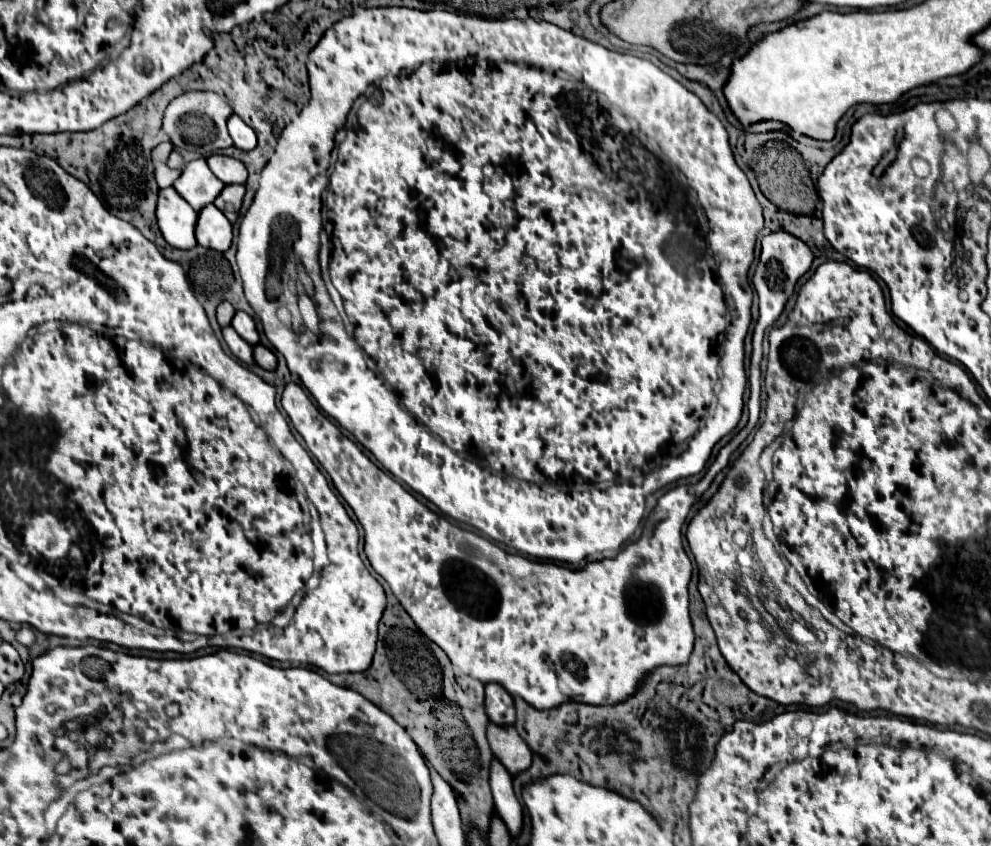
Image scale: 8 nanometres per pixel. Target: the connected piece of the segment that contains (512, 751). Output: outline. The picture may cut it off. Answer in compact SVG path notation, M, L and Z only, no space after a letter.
M488 724L488 742L490 748L502 766L516 776L518 772L524 772L532 764L532 752L526 746L526 742L518 736L516 728L498 728L494 724Z

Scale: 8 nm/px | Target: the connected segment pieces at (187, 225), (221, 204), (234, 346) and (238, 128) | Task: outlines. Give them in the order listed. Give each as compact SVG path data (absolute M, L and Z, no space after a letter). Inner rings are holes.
M162 188L158 194L156 218L164 240L174 246L188 250L196 246L194 226L196 226L196 212L178 196L174 188Z
M224 186L224 190L218 194L218 198L214 200L214 206L218 210L224 212L224 216L230 222L236 222L238 218L238 210L242 206L242 198L244 198L244 186Z
M232 326L222 328L222 336L224 336L224 340L230 346L230 350L232 350L234 356L238 356L246 364L254 362L254 358L252 358L252 346L244 338L240 338Z
M232 116L228 120L228 132L230 132L236 148L246 150L246 152L256 148L256 134L240 116Z

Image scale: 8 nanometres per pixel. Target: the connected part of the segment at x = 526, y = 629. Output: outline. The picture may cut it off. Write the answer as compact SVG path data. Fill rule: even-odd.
M774 232L774 234L768 234L762 238L762 252L760 252L760 262L756 266L756 272L754 272L754 278L752 278L752 284L754 284L754 290L758 292L758 300L760 300L760 316L758 316L758 322L754 326L754 336L752 336L752 344L754 344L754 350L752 350L752 360L750 360L750 400L748 400L748 422L746 426L742 428L742 432L738 432L720 452L718 456L714 458L714 462L710 464L710 468L706 470L704 478L698 482L698 484L692 484L692 486L676 486L672 490L668 490L656 504L656 508L650 512L646 524L644 524L644 530L642 530L642 536L628 544L616 558L610 558L610 560L600 560L600 562L590 562L586 564L582 570L568 570L566 566L556 566L552 562L532 562L524 556L518 556L518 554L508 554L504 552L500 546L496 546L494 542L486 540L484 536L476 534L476 532L470 532L470 530L462 530L454 524L450 524L446 518L434 514L432 510L428 510L424 504L420 504L412 494L408 494L402 484L398 484L390 474L386 474L384 470L380 470L364 452L360 452L360 448L356 446L356 442L352 442L348 436L344 436L340 432L340 428L328 418L324 416L316 406L314 402L310 400L310 396L306 394L306 390L294 382L286 384L286 390L282 394L282 408L286 410L288 418L292 420L294 428L302 434L308 450L316 456L316 460L324 466L324 470L328 472L328 476L332 478L332 484L334 488L340 492L340 496L350 504L350 508L354 510L358 522L362 524L364 532L366 532L366 556L372 564L372 568L388 582L390 590L394 592L394 596L400 600L400 604L404 606L404 610L412 616L412 620L416 622L416 626L432 640L436 642L446 654L448 658L452 660L452 664L456 664L464 674L480 680L482 684L488 684L488 682L494 682L494 684L500 684L510 696L520 696L522 700L526 700L532 708L536 710L552 710L552 708L558 708L562 706L564 702L582 702L582 704L592 704L592 706L614 706L614 704L620 704L624 700L628 700L630 696L634 696L646 682L646 678L654 672L656 666L686 666L688 664L688 658L692 654L692 648L694 648L694 630L692 630L692 620L690 620L690 610L688 610L688 584L690 584L690 576L692 576L692 562L690 558L686 556L684 552L684 546L682 546L682 526L686 522L686 516L692 508L692 504L698 500L700 494L704 494L708 490L708 486L712 484L714 476L728 466L730 462L730 454L744 442L744 438L748 436L748 432L756 426L758 422L758 414L760 414L760 360L762 360L762 336L764 336L764 330L774 324L778 320L778 316L782 314L784 310L784 304L786 300L792 296L794 292L794 286L798 282L800 276L804 276L810 266L812 266L812 260L814 260L814 254L812 250L796 236L788 234L788 232Z

